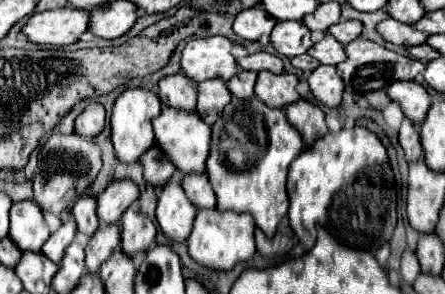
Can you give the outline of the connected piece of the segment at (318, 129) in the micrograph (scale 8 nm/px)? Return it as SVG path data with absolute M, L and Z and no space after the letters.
M297 100L297 102L289 104L287 118L301 132L305 146L311 146L317 138L321 138L329 132L323 110L309 100Z

